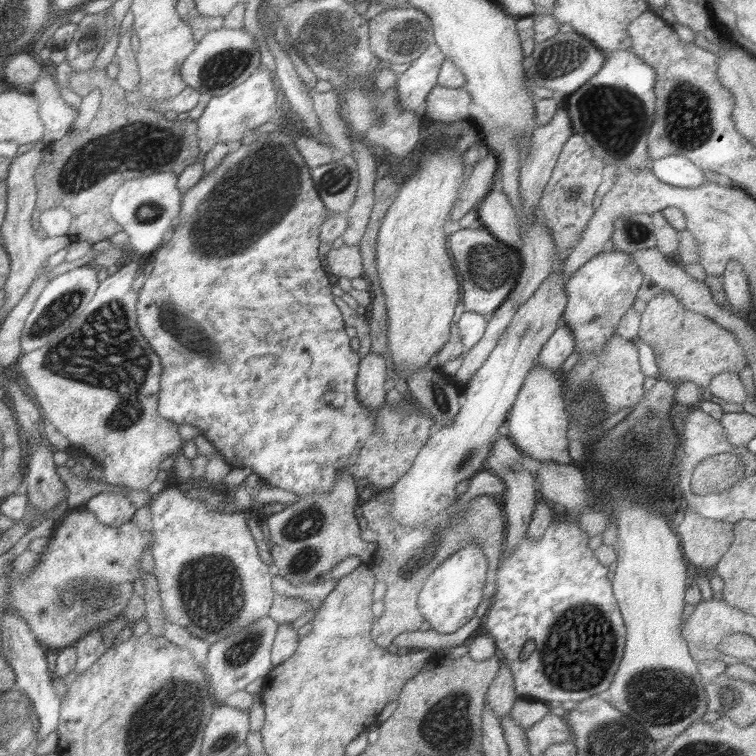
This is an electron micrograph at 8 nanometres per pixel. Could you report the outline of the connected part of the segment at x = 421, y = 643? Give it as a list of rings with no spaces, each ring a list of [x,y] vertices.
[[[473,618],[469,620],[465,626],[461,626],[457,632],[453,634],[439,634],[435,630],[413,630],[413,632],[401,632],[395,636],[393,644],[401,650],[401,652],[409,652],[409,650],[433,650],[435,654],[443,654],[443,650],[451,650],[451,648],[459,648],[465,646],[465,640],[471,638],[471,634],[477,630],[477,626],[481,626],[483,620]]]

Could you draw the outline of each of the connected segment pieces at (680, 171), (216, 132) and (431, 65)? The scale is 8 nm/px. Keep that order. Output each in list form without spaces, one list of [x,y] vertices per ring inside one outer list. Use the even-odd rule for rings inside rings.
[[[677,154],[651,160],[651,170],[659,182],[677,186],[677,188],[697,188],[705,180],[703,170],[691,164],[689,158],[677,156]]]
[[[259,66],[243,84],[235,86],[223,96],[213,96],[209,104],[205,106],[203,114],[199,116],[197,122],[197,138],[199,138],[199,150],[209,152],[215,142],[233,142],[249,134],[253,128],[257,128],[263,122],[269,122],[273,112],[275,112],[275,92],[273,92],[273,82],[269,82],[267,68]]]
[[[429,44],[427,50],[413,60],[403,74],[397,74],[397,94],[403,106],[413,110],[423,108],[427,94],[437,86],[437,76],[445,58],[447,56],[437,44]]]

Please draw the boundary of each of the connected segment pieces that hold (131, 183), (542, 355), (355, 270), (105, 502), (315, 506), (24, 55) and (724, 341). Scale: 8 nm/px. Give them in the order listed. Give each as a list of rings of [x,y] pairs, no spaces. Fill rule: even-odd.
[[[157,172],[149,176],[141,176],[137,180],[125,180],[117,192],[111,196],[109,202],[109,214],[117,226],[121,226],[121,232],[127,234],[129,254],[149,254],[153,256],[165,242],[165,236],[169,234],[171,226],[175,224],[179,212],[181,212],[181,192],[177,190],[177,178],[171,172]]]
[[[561,320],[559,328],[541,346],[541,352],[535,356],[535,362],[539,362],[539,366],[543,368],[561,370],[561,364],[571,354],[571,350],[575,350],[575,336]]]
[[[341,246],[341,248],[331,248],[327,258],[323,260],[323,268],[327,274],[337,280],[337,278],[361,278],[363,272],[363,258],[359,246]]]
[[[111,492],[109,494],[97,494],[97,496],[93,496],[83,508],[89,510],[89,512],[93,512],[95,518],[101,524],[109,526],[109,528],[117,528],[117,526],[129,522],[131,516],[133,516],[133,512],[137,510],[127,498],[115,496]]]
[[[341,466],[335,474],[337,478],[329,492],[299,496],[297,502],[285,506],[285,510],[277,514],[271,514],[265,522],[271,534],[269,550],[275,574],[289,580],[289,584],[301,586],[329,580],[329,568],[347,556],[357,556],[361,562],[369,562],[375,556],[377,544],[369,544],[361,538],[361,528],[357,526],[357,516],[353,514],[363,486],[355,482],[355,476],[347,466]]]
[[[29,50],[11,54],[3,66],[5,80],[11,82],[11,88],[17,90],[25,90],[31,82],[35,82],[39,78],[39,72],[41,72],[41,64],[29,54]]]
[[[671,292],[659,294],[645,304],[637,340],[651,346],[659,370],[657,378],[665,378],[675,384],[693,382],[701,388],[707,388],[713,376],[723,372],[739,374],[747,366],[747,348],[739,344],[733,332],[721,328],[701,314],[685,310]]]

